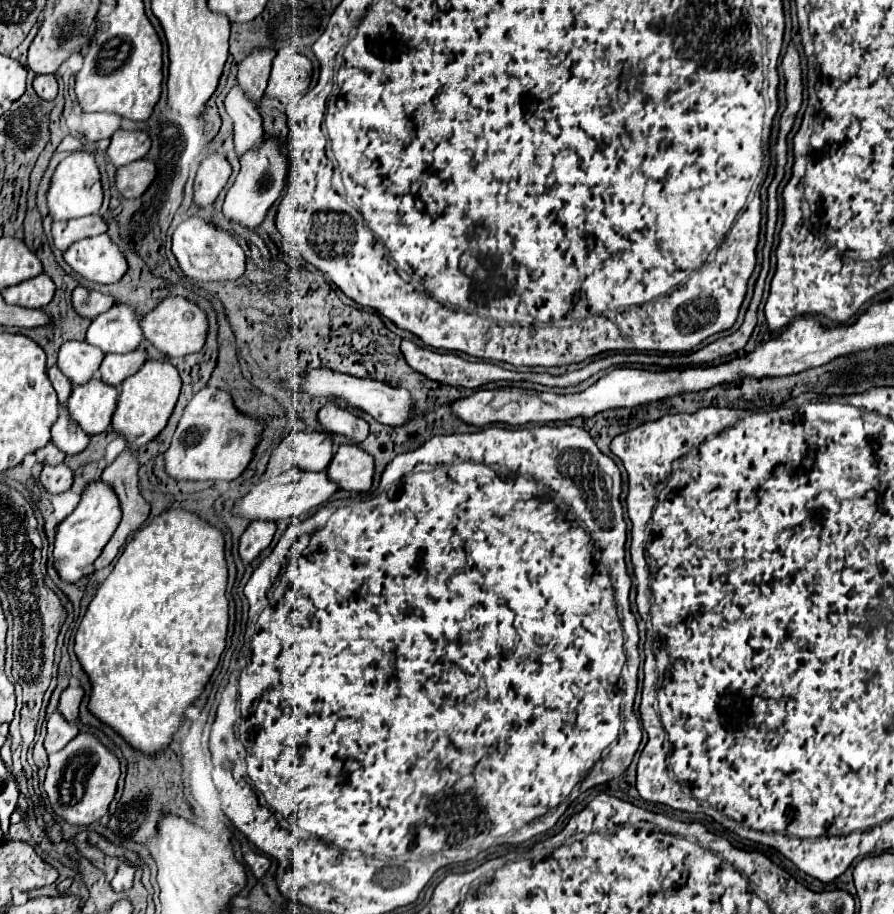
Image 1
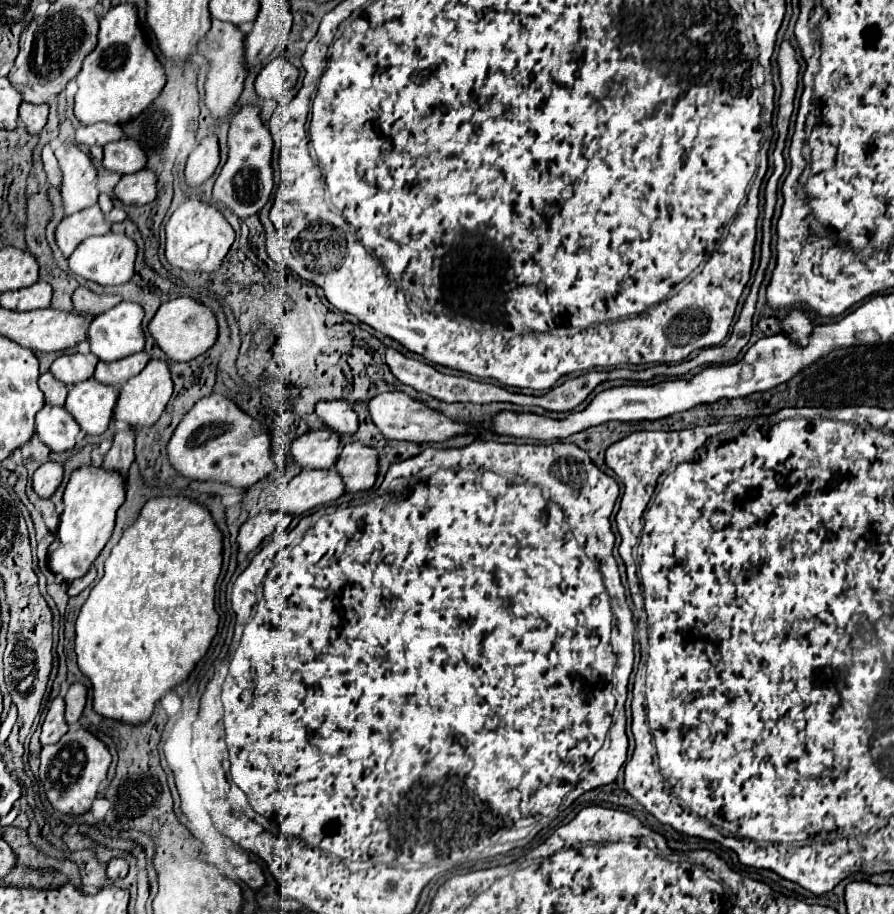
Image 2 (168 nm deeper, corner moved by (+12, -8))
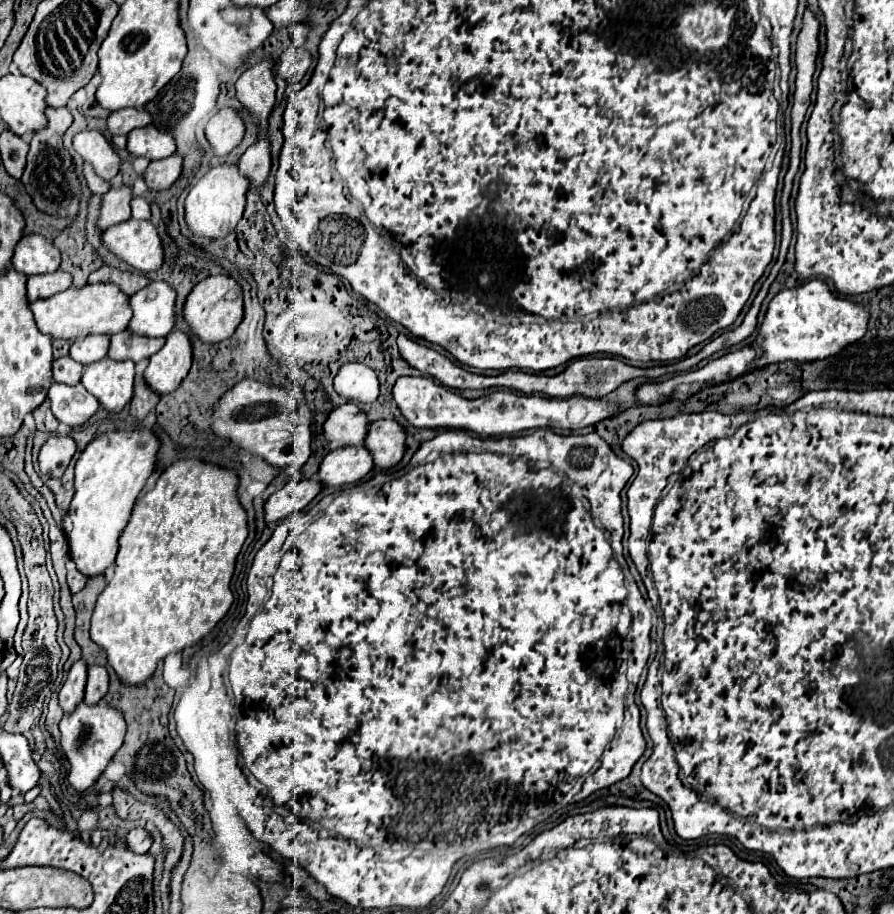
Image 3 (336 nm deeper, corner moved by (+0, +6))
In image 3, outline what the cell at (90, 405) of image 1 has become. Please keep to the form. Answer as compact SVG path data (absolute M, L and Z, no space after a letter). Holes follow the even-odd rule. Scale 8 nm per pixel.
M104 357L102 361L84 367L82 385L108 413L120 413L132 399L134 363L118 363L110 357Z

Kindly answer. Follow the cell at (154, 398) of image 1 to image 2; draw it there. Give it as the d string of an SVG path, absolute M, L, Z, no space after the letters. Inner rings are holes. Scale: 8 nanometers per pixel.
M162 359L150 361L138 375L130 377L124 383L124 387L120 389L114 419L124 421L124 423L128 423L128 425L132 425L136 429L150 427L162 415L170 395L172 395L172 377L170 377L170 369L168 369L168 361L162 361Z

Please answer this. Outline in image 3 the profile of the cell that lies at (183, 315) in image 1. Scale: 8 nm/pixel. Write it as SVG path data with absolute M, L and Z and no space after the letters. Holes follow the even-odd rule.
M228 275L206 277L198 285L194 285L190 295L186 297L184 319L186 319L188 327L192 329L192 333L204 343L220 343L220 341L228 339L236 331L238 323L242 321L242 289L240 289L240 285Z

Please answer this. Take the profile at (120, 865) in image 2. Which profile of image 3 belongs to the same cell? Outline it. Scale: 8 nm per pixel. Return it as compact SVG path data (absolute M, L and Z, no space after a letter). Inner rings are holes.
M138 827L138 829L132 829L126 835L126 845L134 853L146 853L150 849L150 845L152 845L152 839L150 839L150 835L142 827Z

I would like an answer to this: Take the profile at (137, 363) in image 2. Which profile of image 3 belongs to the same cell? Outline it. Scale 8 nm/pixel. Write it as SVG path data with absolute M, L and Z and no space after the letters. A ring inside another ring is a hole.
M128 331L116 333L110 337L110 349L108 349L108 357L114 361L134 361L140 363L142 359L148 359L150 355L154 355L156 351L162 349L166 341L162 337L158 339L150 339L150 337L140 337L140 335L132 335Z

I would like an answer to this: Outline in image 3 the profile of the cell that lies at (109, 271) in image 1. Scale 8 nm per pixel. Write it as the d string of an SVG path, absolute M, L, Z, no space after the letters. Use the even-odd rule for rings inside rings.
M128 219L102 231L102 245L138 271L156 271L162 265L162 243L150 221Z

